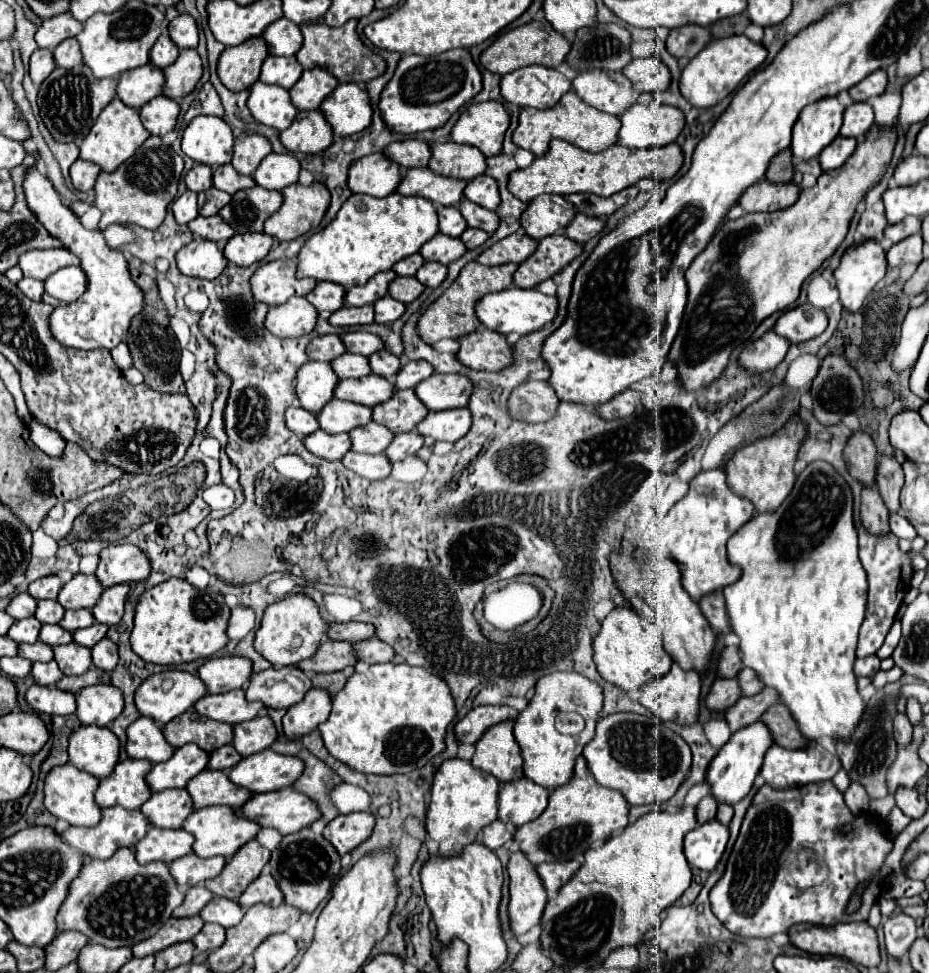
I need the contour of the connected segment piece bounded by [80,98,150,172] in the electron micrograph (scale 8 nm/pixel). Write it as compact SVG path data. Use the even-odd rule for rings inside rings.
M114 98L98 116L96 124L92 126L90 134L84 138L84 142L80 144L80 158L82 160L90 160L94 164L98 164L104 172L112 172L116 170L124 160L128 160L148 138L148 130L142 126L138 110L132 110L130 106L122 104L120 98Z

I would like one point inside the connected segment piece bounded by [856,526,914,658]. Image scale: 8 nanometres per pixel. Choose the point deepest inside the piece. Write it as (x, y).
(889, 570)

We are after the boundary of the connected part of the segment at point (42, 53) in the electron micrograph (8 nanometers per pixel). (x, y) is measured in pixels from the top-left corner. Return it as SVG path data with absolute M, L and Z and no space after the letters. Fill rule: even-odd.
M38 48L32 56L30 56L30 78L36 86L42 84L42 80L56 68L54 64L54 56L50 50L44 50L44 48Z

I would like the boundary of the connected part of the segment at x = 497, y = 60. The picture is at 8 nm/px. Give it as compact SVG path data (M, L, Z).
M532 20L524 26L512 28L508 32L504 32L502 36L498 36L490 48L486 48L480 56L480 62L486 70L494 72L494 74L508 74L512 70L518 70L520 66L530 66L530 64L542 64L548 68L556 68L558 64L564 62L564 56L570 52L570 42L556 32L546 20Z

